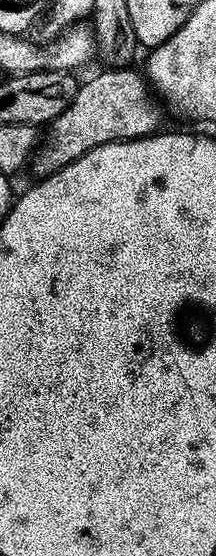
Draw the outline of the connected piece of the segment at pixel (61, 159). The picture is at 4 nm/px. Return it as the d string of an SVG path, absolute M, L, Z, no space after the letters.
M131 66L100 70L104 71L77 86L74 101L70 101L66 110L50 124L52 136L32 152L30 168L37 180L61 171L81 155L81 148L76 148L75 141L68 139L68 131L92 131L91 146L101 147L104 143L120 143L123 139L143 139L145 135L154 135L161 130L161 104L141 72L139 75L132 71Z

